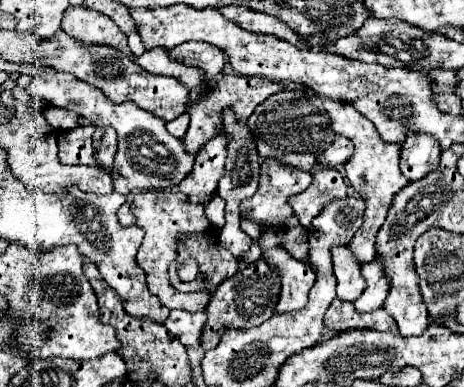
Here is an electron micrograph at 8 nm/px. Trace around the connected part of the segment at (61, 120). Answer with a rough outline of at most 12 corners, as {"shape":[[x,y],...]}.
{"shape":[[49,107],[45,117],[63,131],[75,127],[77,113]]}

